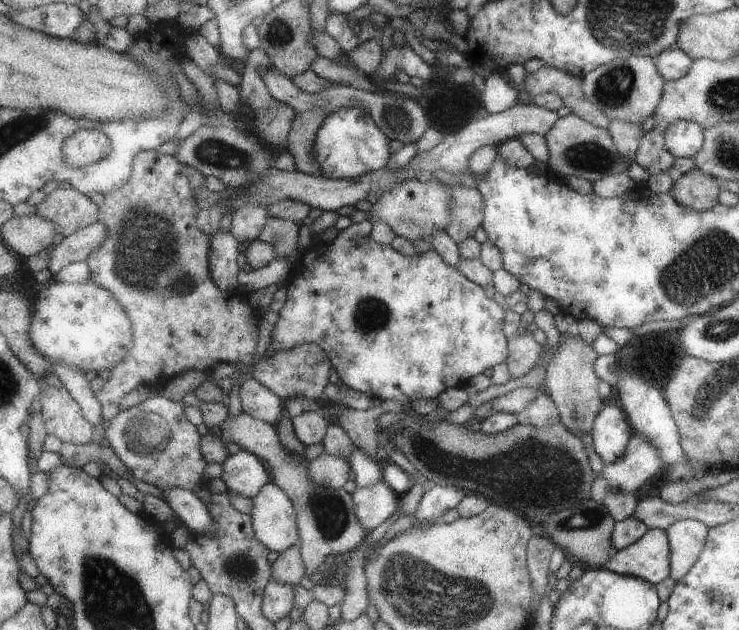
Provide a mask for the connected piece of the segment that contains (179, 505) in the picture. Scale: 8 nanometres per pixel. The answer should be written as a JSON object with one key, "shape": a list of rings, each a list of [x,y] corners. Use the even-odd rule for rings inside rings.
{"shape":[[[170,489],[160,494],[172,505],[188,530],[209,533],[213,529],[215,520],[211,510],[193,490]]]}

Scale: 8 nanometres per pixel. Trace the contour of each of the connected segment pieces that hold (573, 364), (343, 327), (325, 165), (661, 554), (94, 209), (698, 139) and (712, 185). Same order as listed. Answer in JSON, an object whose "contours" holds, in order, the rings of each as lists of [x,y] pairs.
{"contours":[[[[566,335],[553,355],[548,359],[544,386],[559,410],[560,424],[568,431],[580,437],[590,434],[593,420],[603,407],[602,399],[598,395],[598,380],[594,370],[594,361],[598,353],[593,351],[593,346],[578,335]]],[[[365,219],[358,223],[352,223],[348,228],[341,230],[335,241],[326,243],[326,248],[322,252],[315,253],[313,243],[310,240],[309,245],[304,249],[307,260],[298,267],[298,271],[287,284],[288,300],[285,308],[280,312],[280,318],[273,330],[271,339],[271,346],[275,352],[292,351],[306,343],[318,343],[330,353],[334,369],[346,387],[366,393],[381,401],[395,400],[404,403],[420,400],[420,398],[437,398],[447,388],[456,385],[464,386],[472,376],[483,373],[486,368],[492,368],[507,359],[509,353],[508,340],[503,331],[505,310],[494,299],[488,298],[481,286],[462,276],[458,269],[448,266],[434,249],[425,252],[426,254],[422,256],[403,256],[392,245],[382,246],[374,242],[369,237],[372,229],[373,224],[370,220]]],[[[358,107],[337,110],[320,127],[314,150],[324,177],[360,179],[384,166],[390,158],[390,140],[376,126],[368,110]]],[[[648,529],[631,545],[616,550],[603,569],[613,573],[647,580],[652,584],[661,583],[670,574],[670,549],[665,530]]],[[[74,187],[56,189],[36,208],[36,214],[52,221],[64,237],[103,222],[98,204]]],[[[680,119],[664,131],[663,138],[668,152],[674,158],[693,158],[702,146],[703,128],[695,122]]],[[[694,168],[673,181],[672,189],[668,193],[683,207],[703,211],[718,203],[718,193],[722,189],[719,183],[715,177],[704,175]]]]}

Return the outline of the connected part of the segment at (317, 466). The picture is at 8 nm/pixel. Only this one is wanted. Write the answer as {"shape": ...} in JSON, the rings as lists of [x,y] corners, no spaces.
{"shape":[[[324,452],[309,464],[311,479],[320,486],[341,490],[348,482],[349,462],[342,457]]]}

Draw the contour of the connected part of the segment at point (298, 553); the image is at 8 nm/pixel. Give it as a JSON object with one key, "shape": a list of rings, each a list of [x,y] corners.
{"shape":[[[300,546],[280,554],[273,564],[273,578],[279,583],[297,588],[306,574],[308,575],[307,566]]]}

